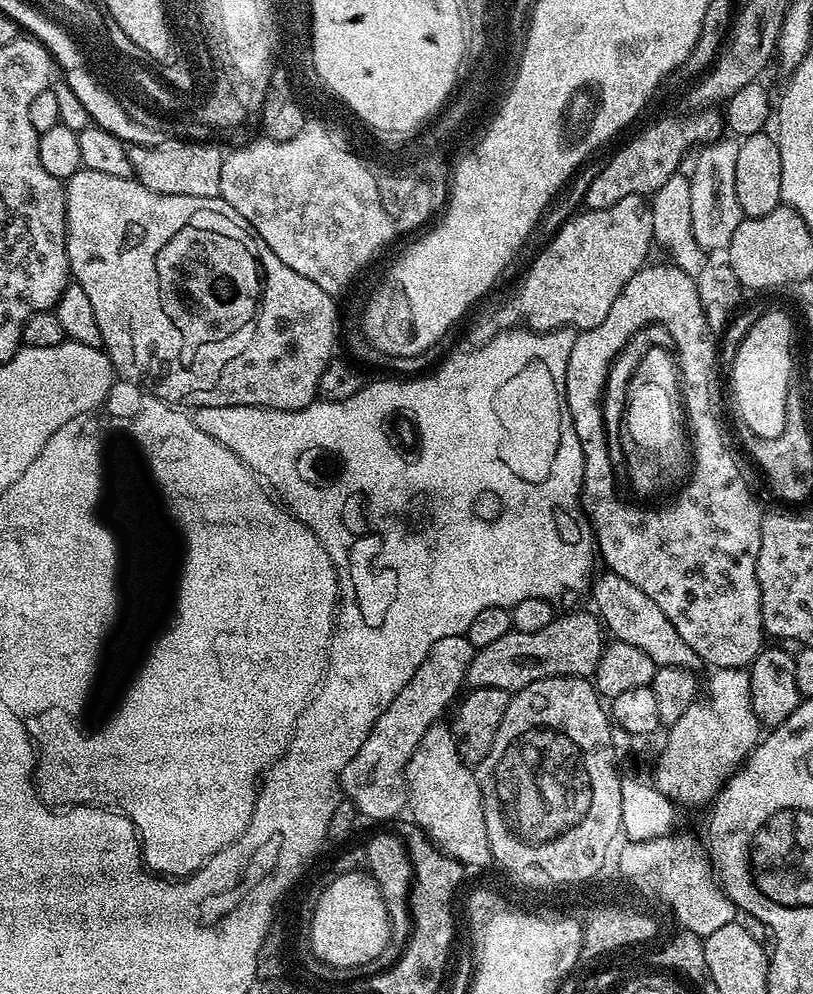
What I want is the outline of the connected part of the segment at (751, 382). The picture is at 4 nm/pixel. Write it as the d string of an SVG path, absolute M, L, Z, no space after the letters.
M768 312L749 326L732 360L735 415L746 422L758 438L778 438L786 426L787 392L793 383L792 320L784 312Z

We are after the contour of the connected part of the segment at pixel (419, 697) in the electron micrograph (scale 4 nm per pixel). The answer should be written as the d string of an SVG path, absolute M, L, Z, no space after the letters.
M465 635L434 642L430 654L426 654L414 678L410 678L410 682L406 682L406 686L398 690L394 702L390 702L390 706L382 710L354 758L346 762L346 766L340 771L340 791L361 817L364 815L372 820L388 820L391 816L399 817L399 812L405 811L408 803L408 780L404 777L404 770L408 767L410 754L414 752L428 727L443 717L440 715L443 714L444 707L446 712L457 697L456 690L465 681L473 655L474 649Z

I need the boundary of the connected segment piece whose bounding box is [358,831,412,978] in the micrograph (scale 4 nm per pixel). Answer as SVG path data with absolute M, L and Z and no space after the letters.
M395 831L380 832L377 836L370 837L368 844L363 845L363 850L364 864L372 877L372 881L378 886L388 915L388 941L382 954L378 954L378 958L370 958L370 962L366 962L358 969L359 975L367 978L377 976L393 968L399 962L400 955L403 954L404 948L408 944L408 938L412 934L412 914L410 911L412 863L408 857L404 841Z

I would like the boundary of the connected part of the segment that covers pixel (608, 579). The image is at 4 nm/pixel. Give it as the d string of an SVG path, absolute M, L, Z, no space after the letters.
M607 570L601 572L601 576L597 580L595 577L590 584L593 604L591 607L594 609L595 615L602 621L603 627L615 639L630 642L630 646L638 646L638 650L642 650L642 654L650 654L650 658L661 668L696 670L696 667L701 667L700 656L694 650L690 650L690 646L686 646L682 634L678 634L678 630L674 630L670 618L666 618L666 614L662 614L658 602L646 598L646 594L642 594L642 590L638 590L638 586L634 586L634 582L626 582L626 578Z

